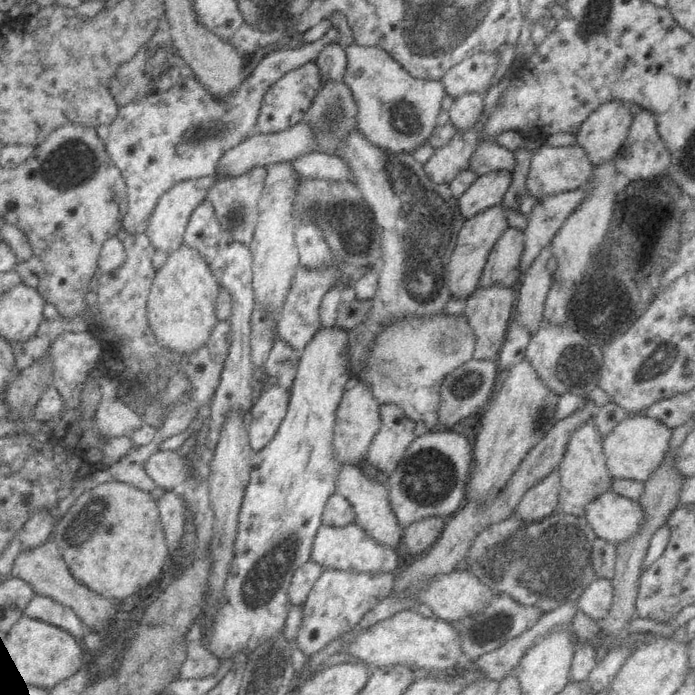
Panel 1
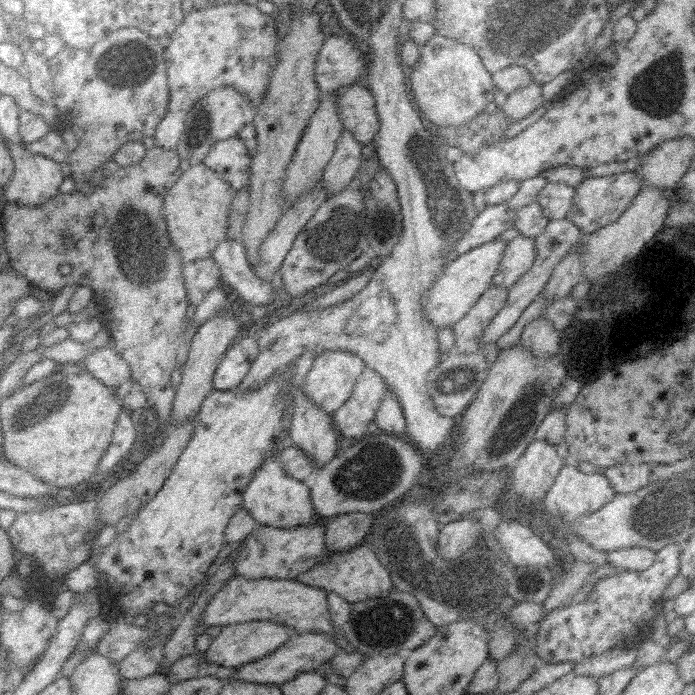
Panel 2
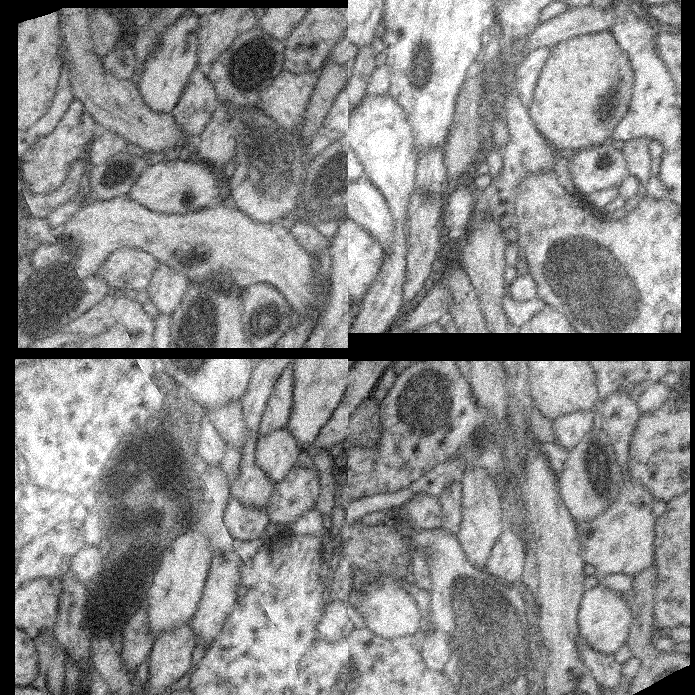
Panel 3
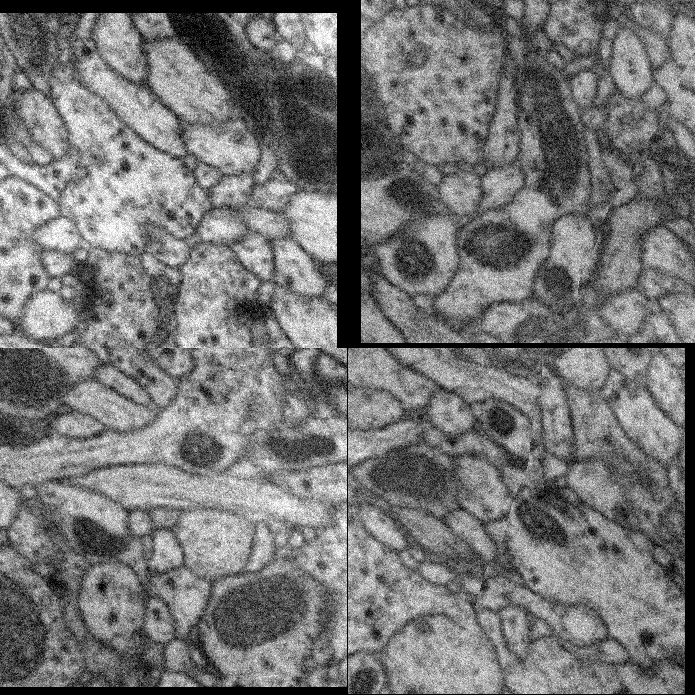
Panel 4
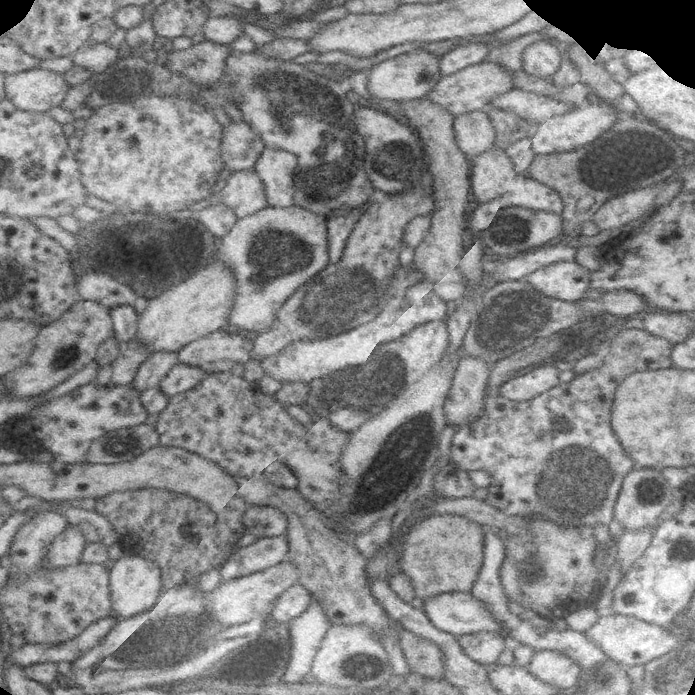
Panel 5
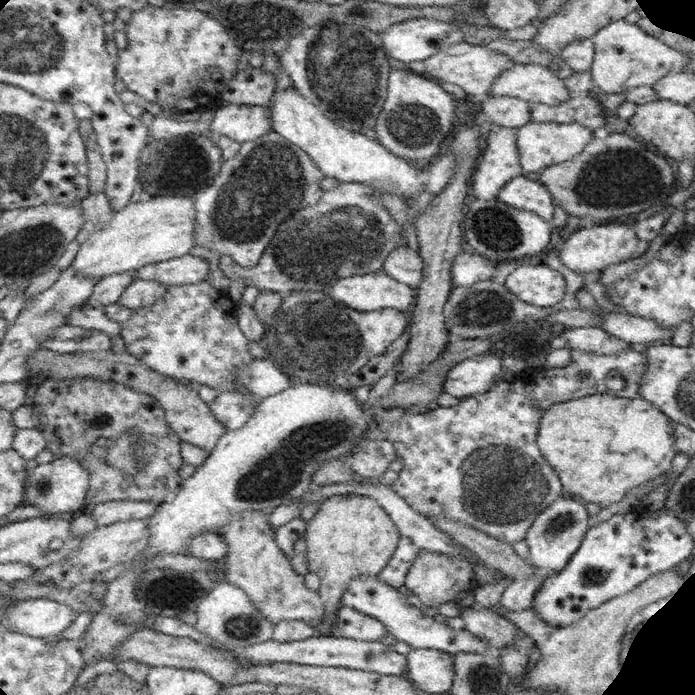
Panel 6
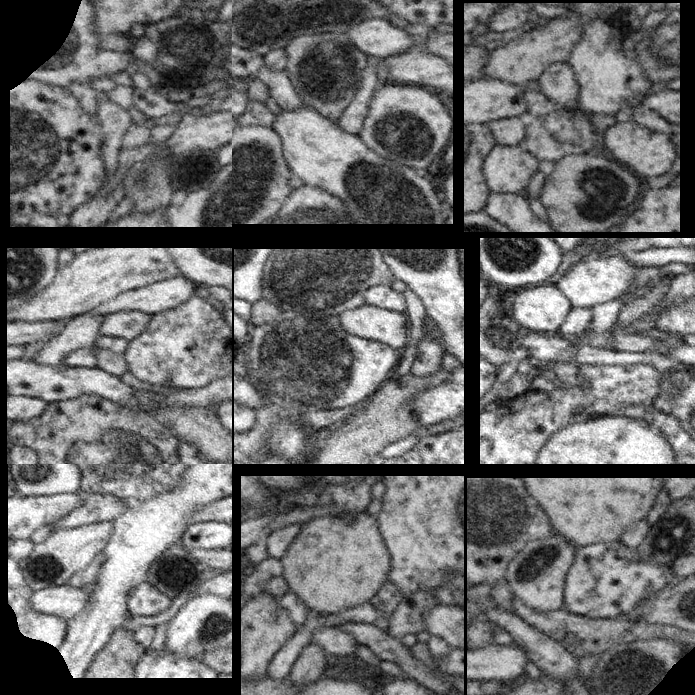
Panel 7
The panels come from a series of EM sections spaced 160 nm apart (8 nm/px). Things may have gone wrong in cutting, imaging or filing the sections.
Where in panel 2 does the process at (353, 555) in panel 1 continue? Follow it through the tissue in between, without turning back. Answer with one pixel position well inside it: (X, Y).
(273, 499)

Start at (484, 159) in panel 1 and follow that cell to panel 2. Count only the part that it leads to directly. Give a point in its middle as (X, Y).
(555, 200)

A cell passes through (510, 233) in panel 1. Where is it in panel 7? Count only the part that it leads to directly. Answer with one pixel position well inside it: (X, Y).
(126, 324)

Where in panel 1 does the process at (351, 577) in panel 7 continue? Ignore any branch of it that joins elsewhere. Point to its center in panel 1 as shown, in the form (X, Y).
(181, 309)

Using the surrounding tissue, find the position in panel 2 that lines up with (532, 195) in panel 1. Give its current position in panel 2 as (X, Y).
(558, 229)

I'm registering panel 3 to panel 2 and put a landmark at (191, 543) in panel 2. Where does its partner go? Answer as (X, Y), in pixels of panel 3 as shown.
(416, 29)

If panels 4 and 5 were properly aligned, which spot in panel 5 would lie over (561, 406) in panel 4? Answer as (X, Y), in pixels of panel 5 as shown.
(531, 185)

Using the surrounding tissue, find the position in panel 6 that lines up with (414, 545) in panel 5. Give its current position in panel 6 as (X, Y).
(332, 512)

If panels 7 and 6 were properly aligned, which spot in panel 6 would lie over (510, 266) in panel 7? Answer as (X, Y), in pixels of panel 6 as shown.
(501, 250)

